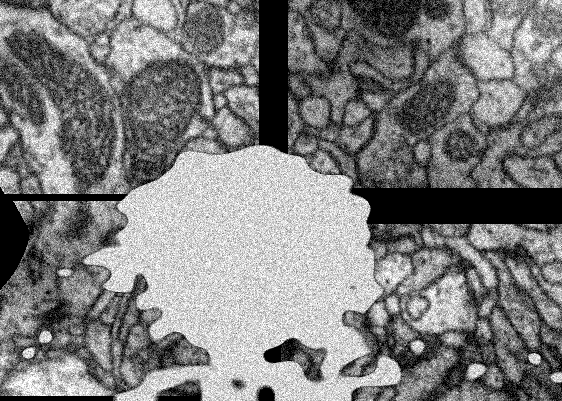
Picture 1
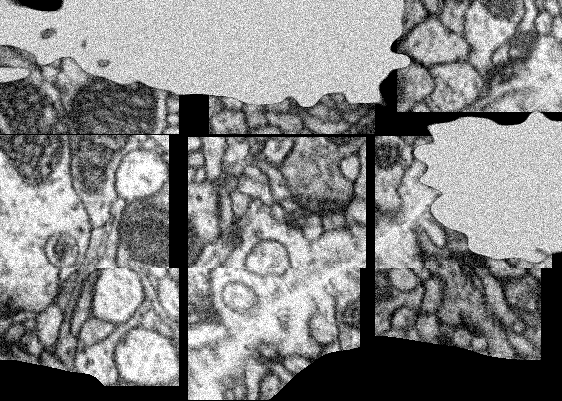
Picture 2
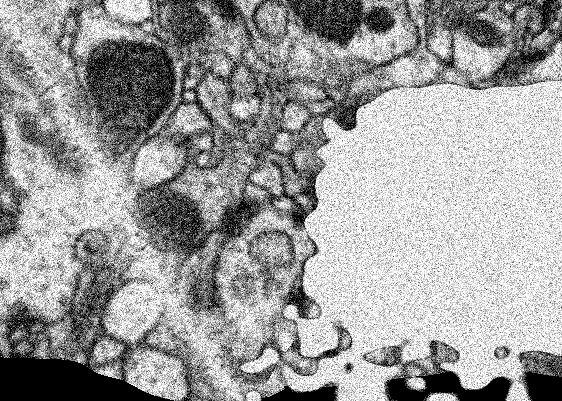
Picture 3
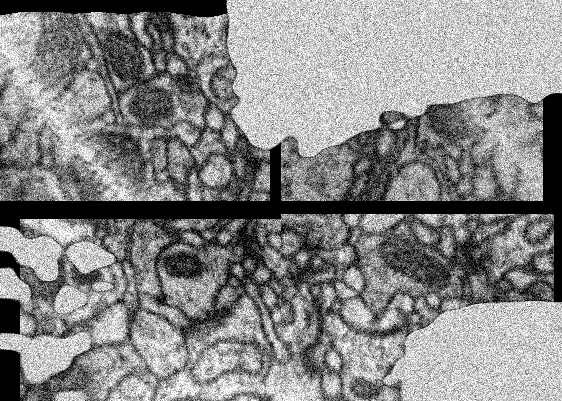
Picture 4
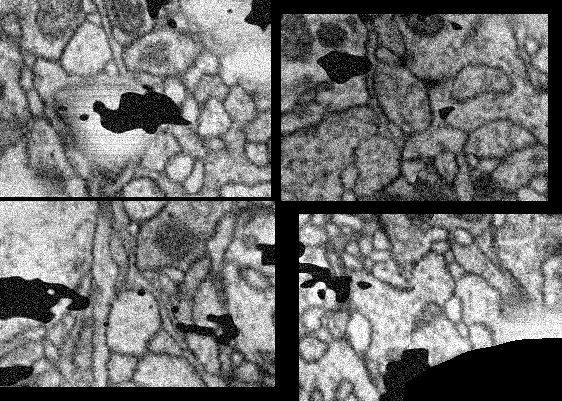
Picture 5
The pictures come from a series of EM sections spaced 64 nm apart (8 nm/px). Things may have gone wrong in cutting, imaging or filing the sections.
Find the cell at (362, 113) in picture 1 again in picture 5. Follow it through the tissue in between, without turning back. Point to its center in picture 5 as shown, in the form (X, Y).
(263, 128)

